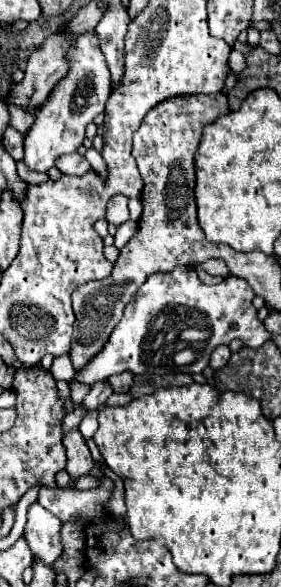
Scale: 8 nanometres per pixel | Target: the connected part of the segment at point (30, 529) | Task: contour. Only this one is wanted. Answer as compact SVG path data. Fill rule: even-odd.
M33 503L27 513L27 527L25 527L25 539L33 553L33 561L41 561L47 567L51 567L63 553L61 545L61 521L53 517L47 509L43 509L39 503Z

